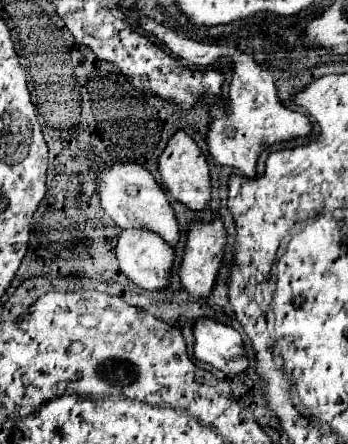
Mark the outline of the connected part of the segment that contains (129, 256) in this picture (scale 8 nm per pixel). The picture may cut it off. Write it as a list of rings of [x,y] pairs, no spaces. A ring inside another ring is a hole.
[[[140,227],[140,229],[122,229],[116,237],[116,257],[120,261],[120,269],[126,273],[130,281],[134,281],[138,287],[156,291],[168,285],[172,261],[174,261],[174,249],[160,239],[158,233]]]

